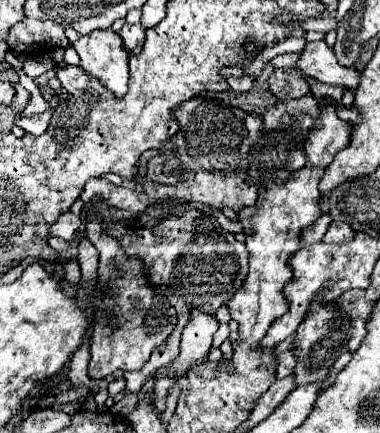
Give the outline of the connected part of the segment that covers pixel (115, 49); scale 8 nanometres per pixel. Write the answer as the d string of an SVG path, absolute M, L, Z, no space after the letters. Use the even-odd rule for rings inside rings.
M69 28L67 38L81 58L79 68L97 78L107 90L113 92L113 96L125 96L129 56L121 44L121 36L117 36L113 30L97 30L89 36L81 36Z

